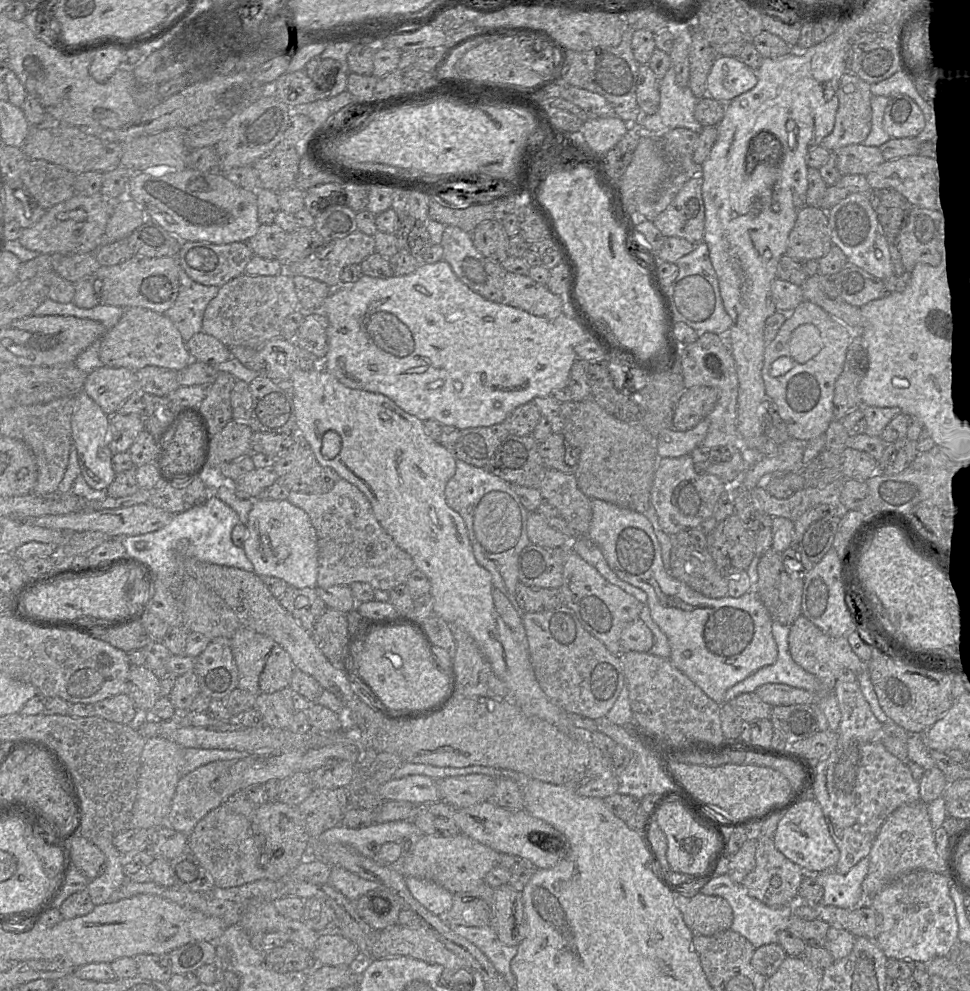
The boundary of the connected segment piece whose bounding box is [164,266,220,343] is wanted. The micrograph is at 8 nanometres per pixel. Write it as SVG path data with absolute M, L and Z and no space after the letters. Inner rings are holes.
M180 266L180 288L174 305L164 314L170 318L187 343L202 331L202 321L209 302L218 294L220 287L206 286L192 280Z

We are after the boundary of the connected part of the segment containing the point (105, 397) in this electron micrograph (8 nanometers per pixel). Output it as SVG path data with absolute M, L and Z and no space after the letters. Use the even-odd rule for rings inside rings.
M101 366L87 375L83 389L106 413L112 416L135 392L142 392L136 371Z

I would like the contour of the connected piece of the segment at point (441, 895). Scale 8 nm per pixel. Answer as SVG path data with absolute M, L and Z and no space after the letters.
M406 877L411 895L428 911L444 916L453 906L453 894L441 885L415 877Z

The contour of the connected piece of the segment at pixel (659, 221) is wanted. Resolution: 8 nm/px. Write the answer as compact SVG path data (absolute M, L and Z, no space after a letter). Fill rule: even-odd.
M701 175L689 179L670 205L655 218L653 223L665 238L680 237L695 245L703 241L705 209L702 185Z

